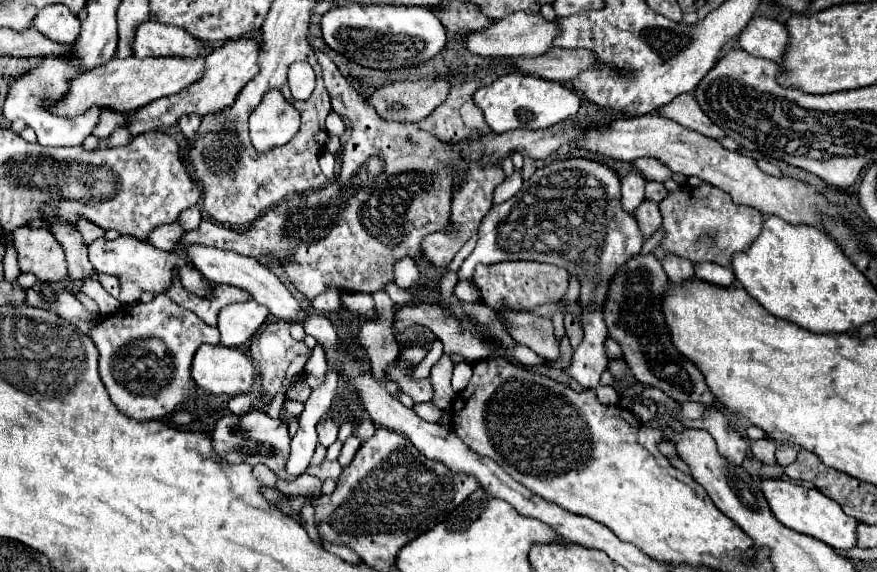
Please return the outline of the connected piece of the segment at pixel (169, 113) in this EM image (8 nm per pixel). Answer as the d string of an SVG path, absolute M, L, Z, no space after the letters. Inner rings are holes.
M237 38L237 40L229 40L221 46L217 46L209 56L207 56L207 74L191 84L189 88L167 96L167 98L159 98L147 106L143 106L135 116L127 116L127 126L131 130L133 136L147 132L147 130L157 130L163 126L173 126L179 116L183 114L211 114L211 112L219 112L227 106L231 106L231 102L235 100L235 96L239 94L239 90L243 88L243 84L247 84L253 76L259 74L259 64L257 64L257 56L261 52L261 42L257 38Z

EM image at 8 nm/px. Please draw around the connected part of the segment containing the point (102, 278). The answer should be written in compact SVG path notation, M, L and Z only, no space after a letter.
M99 274L97 280L101 282L101 286L103 286L113 298L119 298L119 292L121 292L121 280L119 280L119 276L113 276L113 274Z

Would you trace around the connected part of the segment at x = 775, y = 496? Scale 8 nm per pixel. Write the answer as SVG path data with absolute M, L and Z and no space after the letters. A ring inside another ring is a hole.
M769 478L769 480L761 482L761 490L763 490L775 518L779 522L783 522L787 528L813 536L813 538L833 546L835 550L851 550L857 546L857 524L859 522L855 518L847 516L835 500L827 498L817 488L805 488L805 486L789 482L789 480L781 480L781 478L771 480Z

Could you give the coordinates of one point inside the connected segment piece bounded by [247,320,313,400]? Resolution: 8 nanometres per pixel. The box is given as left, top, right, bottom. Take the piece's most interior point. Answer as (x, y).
(272, 349)

